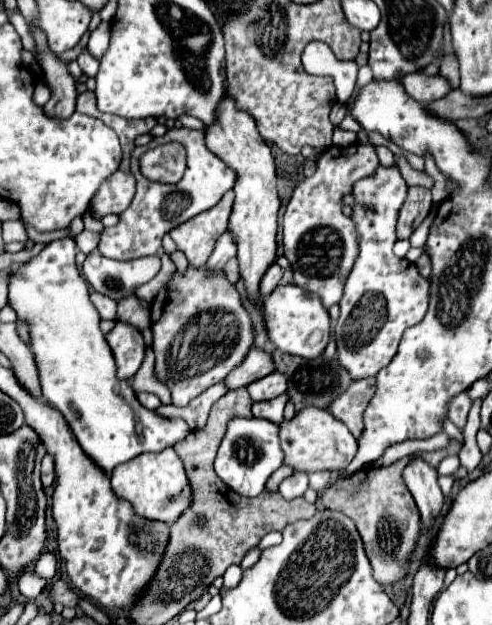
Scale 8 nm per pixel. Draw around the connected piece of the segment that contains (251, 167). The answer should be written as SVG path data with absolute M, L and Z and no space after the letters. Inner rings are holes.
M225 96L217 110L217 120L205 132L207 148L219 156L229 168L237 172L235 182L235 204L229 216L227 230L233 234L237 242L237 260L239 260L239 276L245 282L245 290L249 302L257 308L261 316L265 316L263 296L259 290L261 278L265 270L277 260L277 214L279 214L279 194L277 194L277 172L271 148L265 144L253 118L235 108L235 102Z

